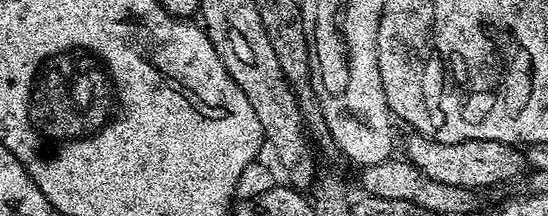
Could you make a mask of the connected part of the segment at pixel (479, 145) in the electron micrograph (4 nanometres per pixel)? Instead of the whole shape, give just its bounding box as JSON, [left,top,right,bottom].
[406,134,526,190]

